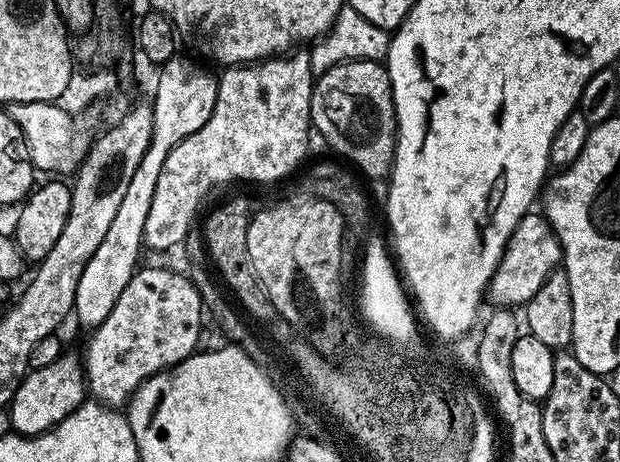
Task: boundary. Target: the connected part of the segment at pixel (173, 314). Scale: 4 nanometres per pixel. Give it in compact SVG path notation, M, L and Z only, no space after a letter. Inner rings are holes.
M144 267L135 270L132 281L120 293L120 301L112 305L112 313L89 332L90 340L86 343L84 366L89 394L115 409L125 408L145 379L195 354L202 335L201 293L190 279L166 267Z

